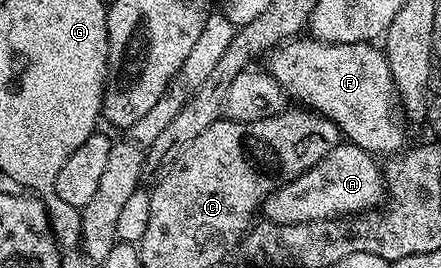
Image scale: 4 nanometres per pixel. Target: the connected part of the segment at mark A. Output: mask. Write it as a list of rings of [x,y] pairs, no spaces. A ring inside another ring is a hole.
[[[342,142],[334,150],[330,150],[330,154],[322,158],[322,162],[310,166],[310,170],[284,184],[278,191],[271,192],[264,202],[263,219],[273,224],[305,224],[373,211],[379,205],[376,203],[386,196],[386,176],[384,184],[384,176],[380,173],[376,160],[377,157],[373,153],[362,150],[357,144]]]

